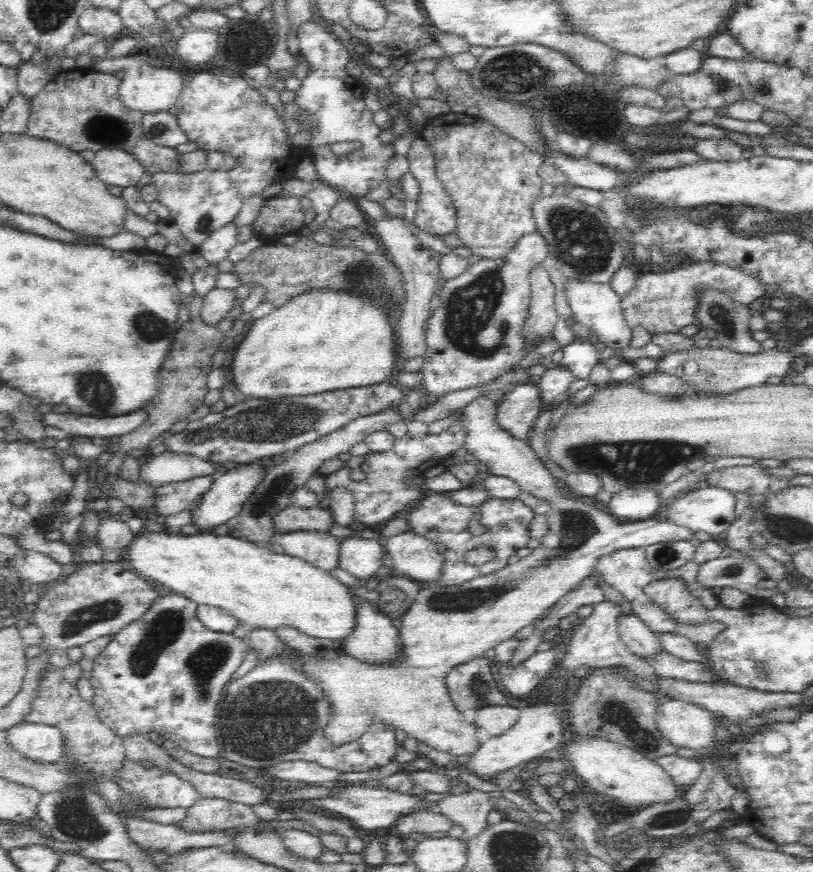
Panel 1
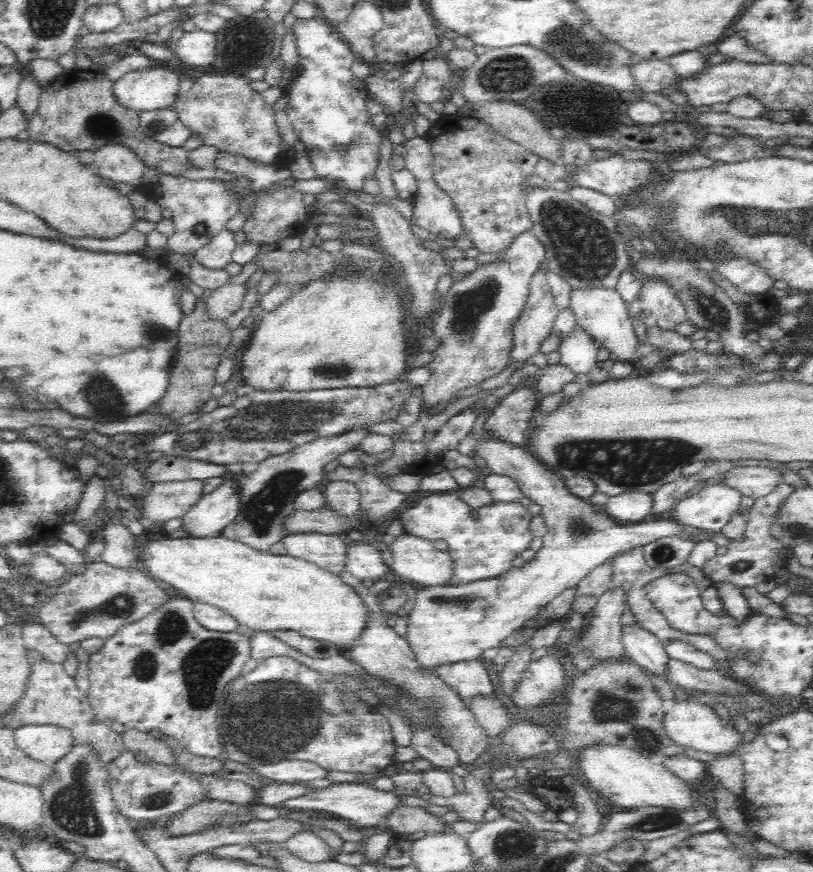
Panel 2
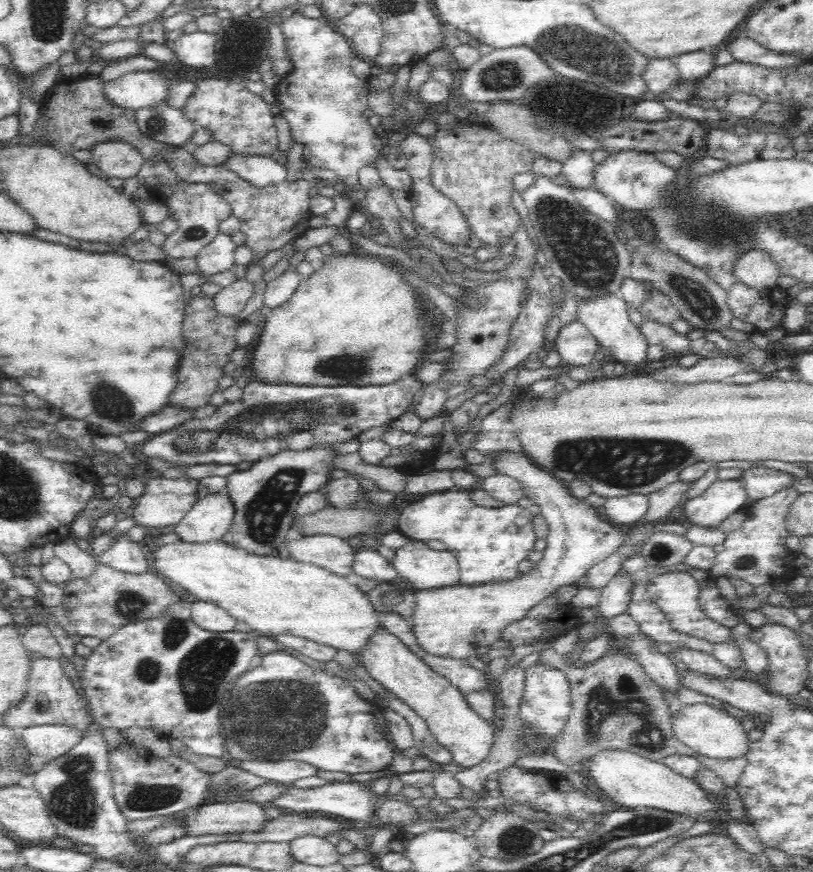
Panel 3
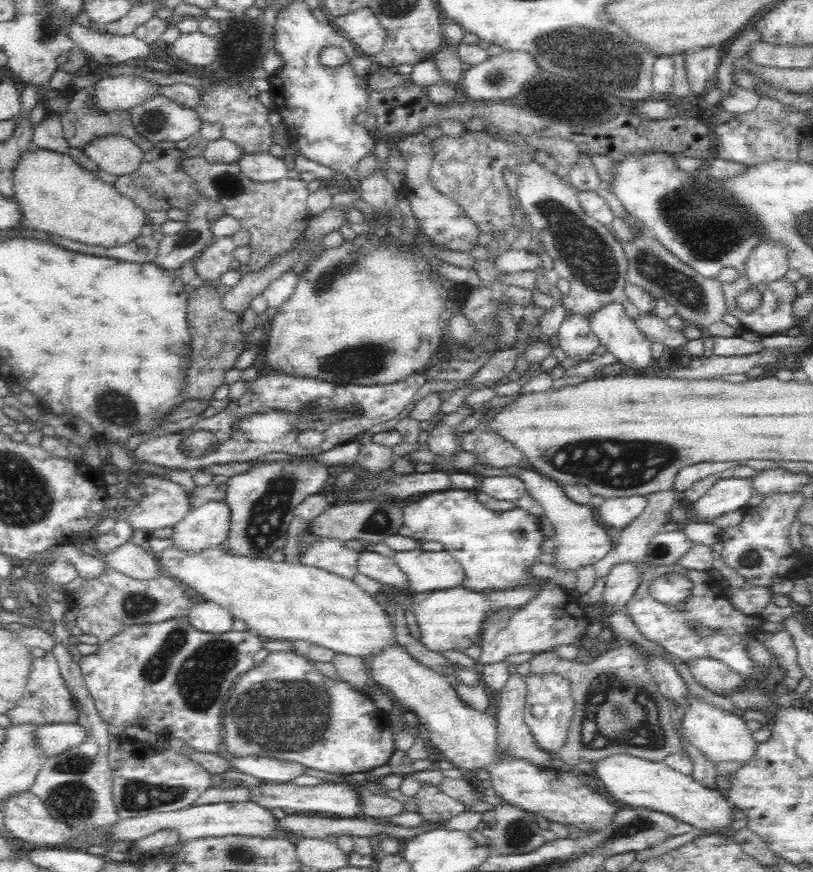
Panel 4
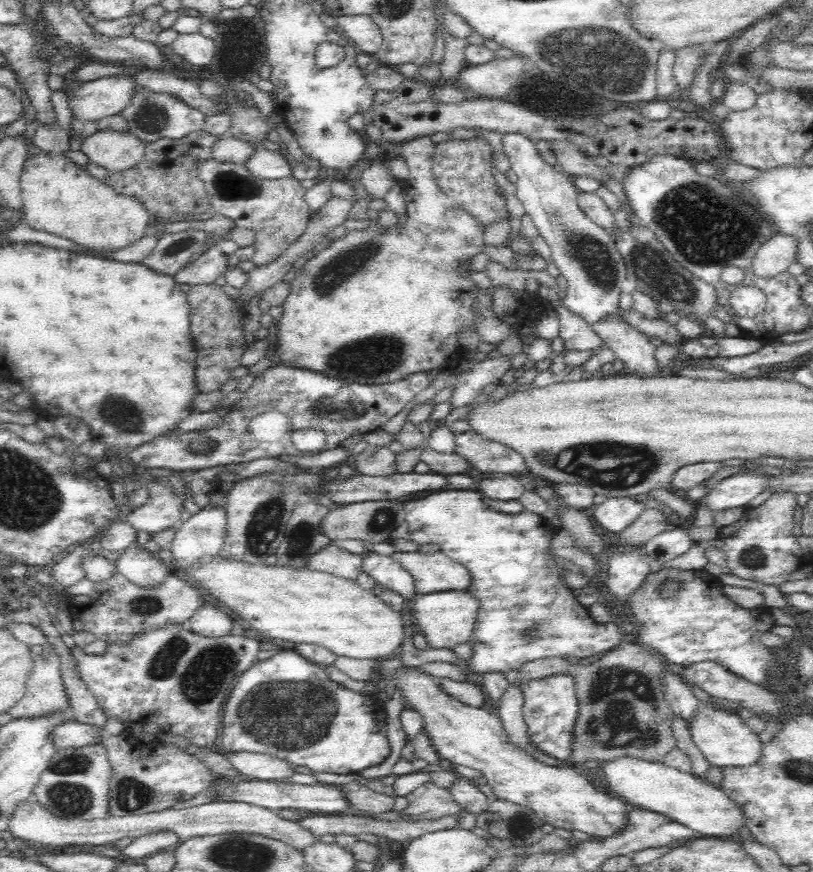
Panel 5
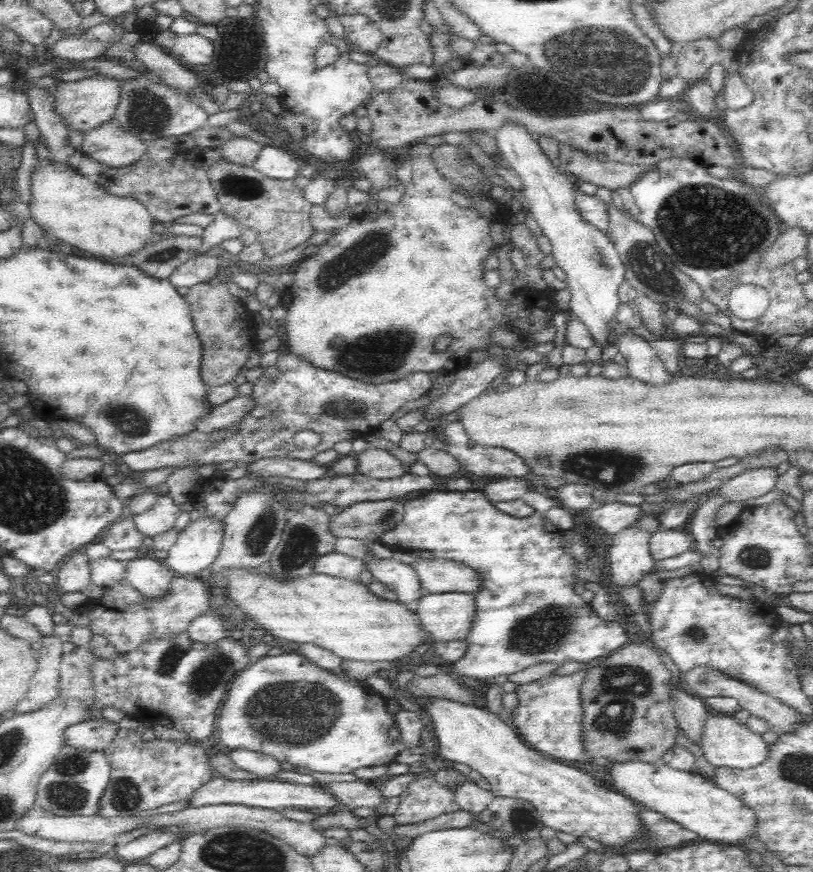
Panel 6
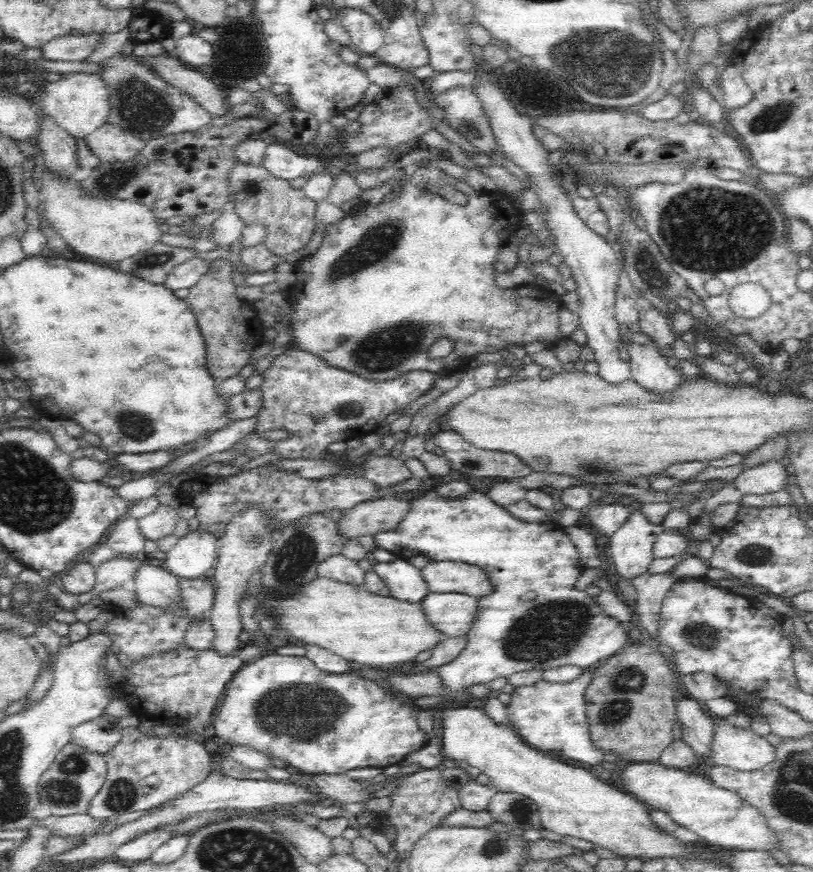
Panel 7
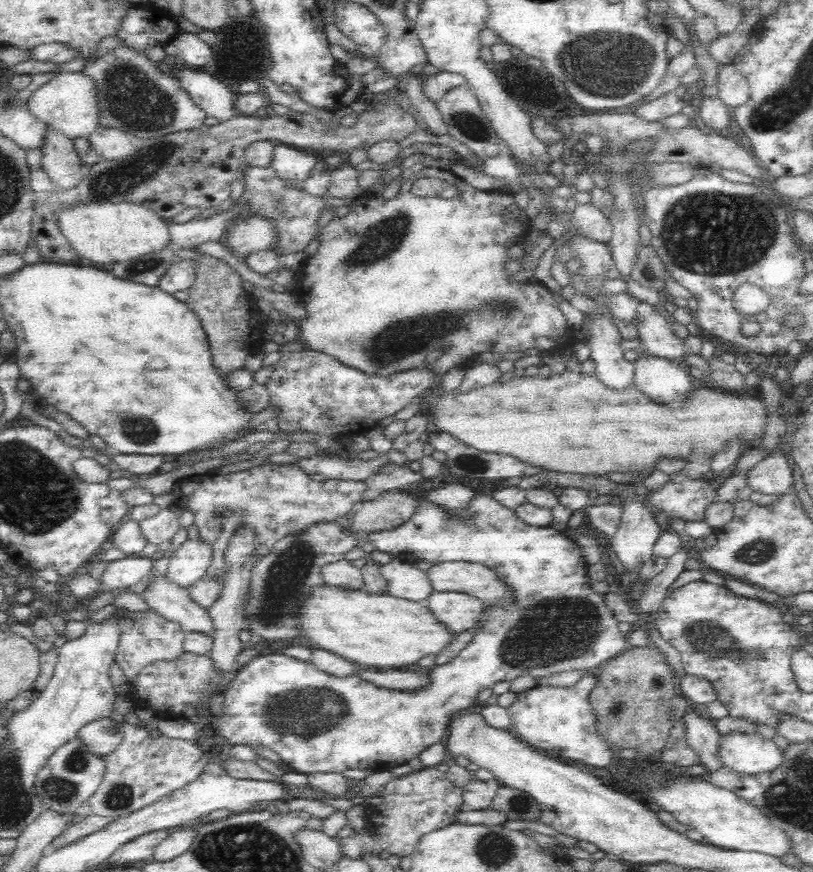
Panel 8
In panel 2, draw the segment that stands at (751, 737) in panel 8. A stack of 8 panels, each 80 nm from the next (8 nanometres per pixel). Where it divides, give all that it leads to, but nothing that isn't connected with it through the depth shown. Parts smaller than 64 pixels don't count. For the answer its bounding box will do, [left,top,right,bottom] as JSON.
[663,700,742,754]

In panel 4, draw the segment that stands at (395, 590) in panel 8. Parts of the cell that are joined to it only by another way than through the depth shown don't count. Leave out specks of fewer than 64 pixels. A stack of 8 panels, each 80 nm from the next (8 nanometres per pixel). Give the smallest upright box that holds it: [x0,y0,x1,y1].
[356,549,406,591]

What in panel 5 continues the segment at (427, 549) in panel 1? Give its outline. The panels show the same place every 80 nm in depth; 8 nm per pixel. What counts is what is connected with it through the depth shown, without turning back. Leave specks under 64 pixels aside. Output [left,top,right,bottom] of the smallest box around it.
[392,551,470,595]

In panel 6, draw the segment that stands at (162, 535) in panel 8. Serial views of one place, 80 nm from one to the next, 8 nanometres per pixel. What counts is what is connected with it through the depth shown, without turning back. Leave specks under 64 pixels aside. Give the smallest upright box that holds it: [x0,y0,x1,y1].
[132,488,180,536]

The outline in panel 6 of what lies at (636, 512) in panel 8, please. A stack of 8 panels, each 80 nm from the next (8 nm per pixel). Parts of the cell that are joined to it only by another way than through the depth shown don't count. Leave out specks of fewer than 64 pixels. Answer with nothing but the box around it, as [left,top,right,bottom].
[610,524,655,588]

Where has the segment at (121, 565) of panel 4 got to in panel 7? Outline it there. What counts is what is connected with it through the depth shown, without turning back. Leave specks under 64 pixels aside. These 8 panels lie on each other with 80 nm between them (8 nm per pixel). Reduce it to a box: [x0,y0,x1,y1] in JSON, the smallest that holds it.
[132,556,180,610]

